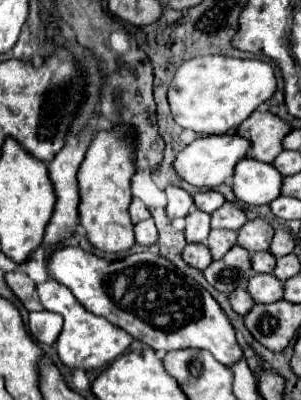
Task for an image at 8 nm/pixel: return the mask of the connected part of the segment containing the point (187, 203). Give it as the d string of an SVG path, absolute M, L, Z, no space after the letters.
M167 186L165 194L167 194L167 216L169 216L169 220L187 216L191 212L191 208L193 208L193 196L187 190Z

